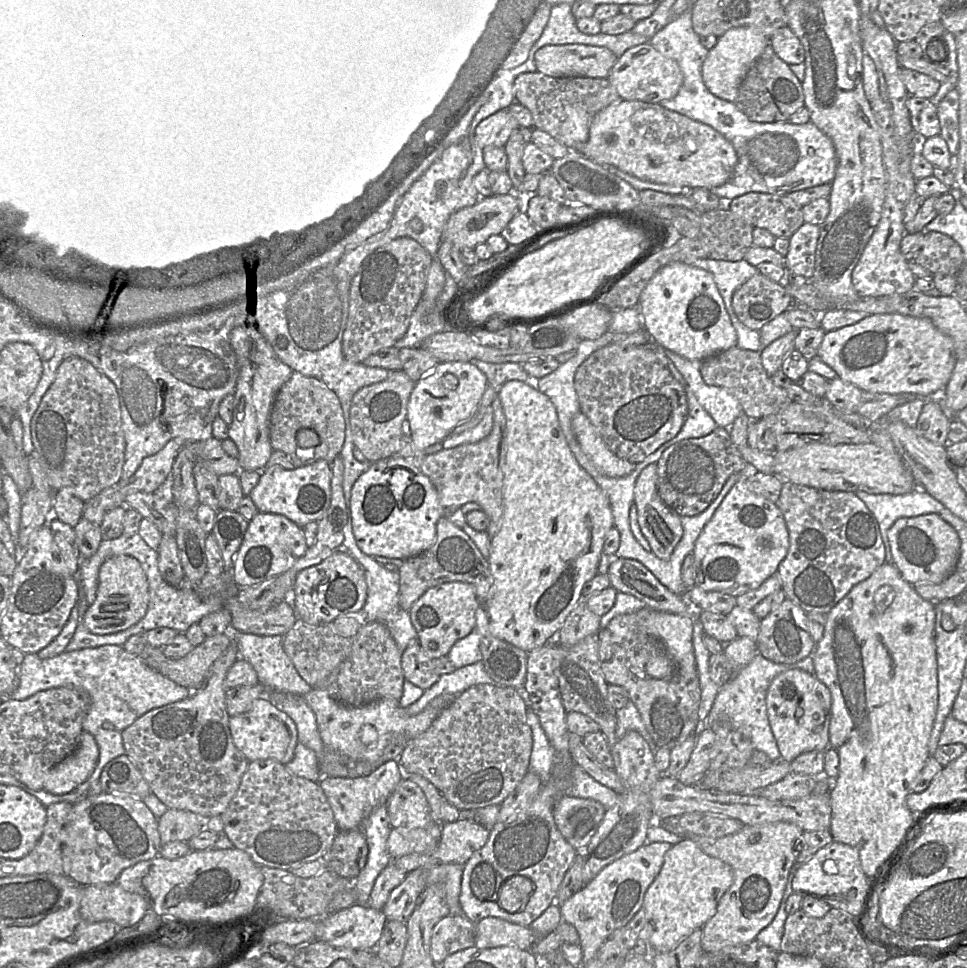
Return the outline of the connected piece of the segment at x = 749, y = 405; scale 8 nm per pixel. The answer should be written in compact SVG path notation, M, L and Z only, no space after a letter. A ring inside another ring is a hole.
M737 346L716 353L699 362L699 370L708 385L724 387L740 402L749 418L762 418L778 413L792 401L783 387L776 386L762 365L761 352L745 350Z

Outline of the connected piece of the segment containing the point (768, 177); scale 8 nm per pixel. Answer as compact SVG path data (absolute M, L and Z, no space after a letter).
M684 11L677 16L667 26L657 32L648 43L665 57L674 60L680 67L683 75L683 83L676 96L663 100L659 104L668 110L678 112L695 121L711 126L721 133L736 151L738 160L732 176L724 184L709 189L714 195L719 198L732 200L748 192L787 194L825 183L832 183L837 167L835 147L831 139L813 122L793 124L787 120L770 123L751 121L737 108L734 102L720 99L707 89L702 79L702 64L709 50L704 48L700 42L700 37L693 30L690 11Z

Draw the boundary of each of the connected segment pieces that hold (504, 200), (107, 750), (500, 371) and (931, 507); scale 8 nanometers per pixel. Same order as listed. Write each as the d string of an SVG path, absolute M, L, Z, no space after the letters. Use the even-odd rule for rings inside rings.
M514 191L506 195L480 197L475 205L460 209L450 216L442 240L451 242L460 250L474 249L478 244L486 243L490 236L499 235L521 210L522 201Z
M77 600L58 636L39 652L25 654L19 665L18 686L9 699L25 700L37 692L58 687L71 688L86 695L88 711L83 720L83 730L94 737L99 759L90 777L72 792L75 795L89 795L90 786L100 779L105 765L125 754L122 732L148 711L184 700L192 692L151 669L140 657L128 652L122 645L108 644L65 651L79 622Z
M472 360L471 363L486 375L488 385L496 389L510 380L519 380L534 388L538 388L539 379L529 376L523 369L522 364L514 362L495 364L480 360Z
M917 487L903 495L869 494L855 491L876 519L885 546L885 562L893 564L888 530L900 518L916 517L925 514L939 514L945 507L925 490Z

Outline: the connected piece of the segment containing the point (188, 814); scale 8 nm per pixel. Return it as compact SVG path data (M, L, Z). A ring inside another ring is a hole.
M169 808L158 819L162 845L173 841L188 842L204 830L205 825L206 820L191 811Z

